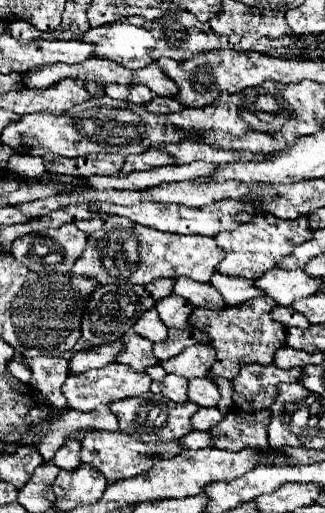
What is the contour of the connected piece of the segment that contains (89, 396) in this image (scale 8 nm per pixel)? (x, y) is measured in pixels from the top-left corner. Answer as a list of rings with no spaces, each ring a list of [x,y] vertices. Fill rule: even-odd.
[[[108,364],[106,368],[100,368],[100,374],[92,380],[92,374],[72,374],[64,386],[62,392],[70,404],[72,410],[80,410],[80,412],[90,412],[94,410],[98,404],[112,404],[116,400],[124,400],[124,398],[132,398],[132,396],[142,396],[150,390],[150,376],[148,374],[136,374],[130,372],[130,368],[126,368],[126,364]]]

